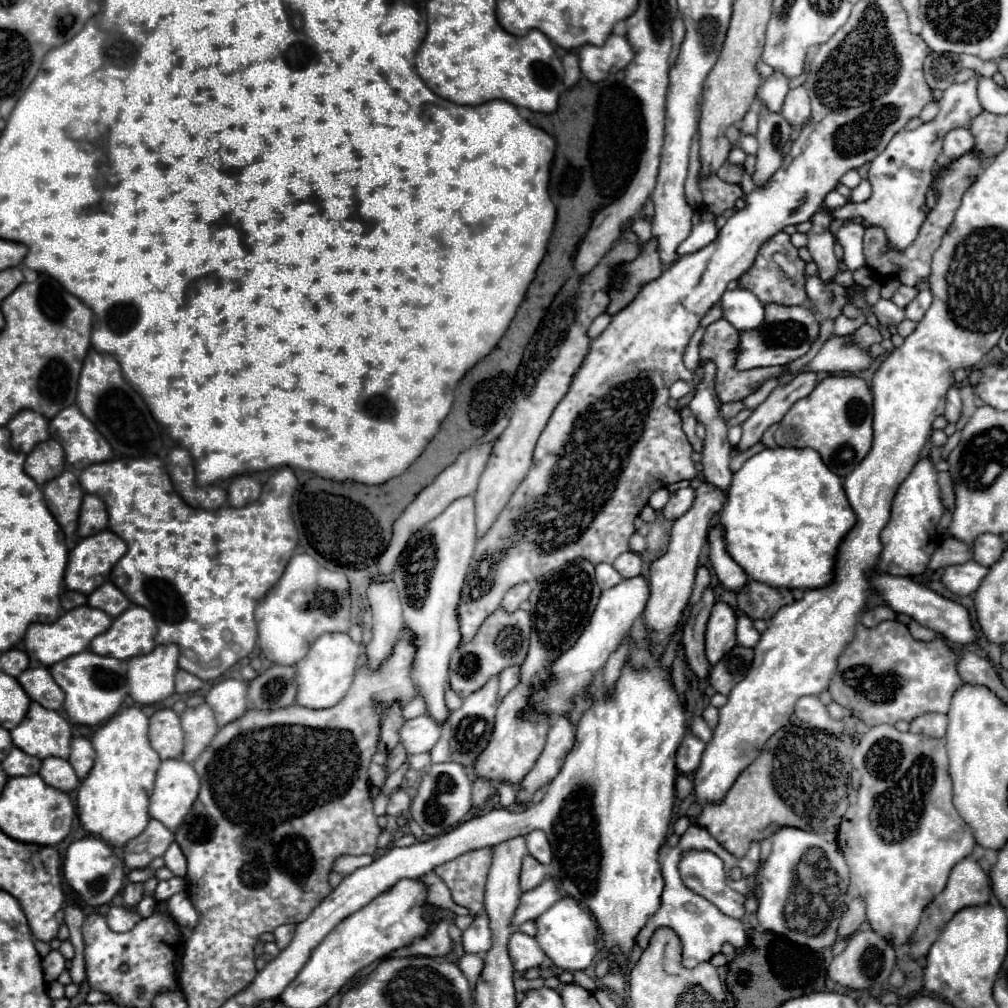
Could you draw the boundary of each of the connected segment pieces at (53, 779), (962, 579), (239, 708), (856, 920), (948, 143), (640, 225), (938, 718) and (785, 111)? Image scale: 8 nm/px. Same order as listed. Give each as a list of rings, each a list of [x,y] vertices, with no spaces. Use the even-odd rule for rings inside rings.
[[[54,756],[42,760],[40,776],[46,784],[50,784],[52,788],[56,788],[60,792],[72,792],[80,782],[74,768],[70,766],[70,762],[62,760],[62,758],[54,758]]]
[[[968,560],[966,564],[960,566],[948,566],[942,576],[942,584],[956,596],[968,596],[976,592],[986,572],[988,572],[986,566],[978,564],[976,560]]]
[[[226,678],[216,682],[210,692],[206,694],[206,704],[216,714],[216,722],[220,726],[226,726],[228,722],[234,722],[238,716],[242,716],[248,708],[246,704],[246,682],[236,678]]]
[[[854,898],[854,900],[848,904],[848,908],[846,908],[846,912],[844,912],[842,920],[840,920],[838,936],[840,936],[840,938],[850,938],[850,936],[860,928],[860,924],[862,924],[864,920],[866,920],[864,902],[862,902],[860,898]]]
[[[958,128],[946,134],[944,138],[944,156],[948,160],[956,160],[958,156],[974,152],[974,136],[966,128]]]
[[[638,218],[634,224],[632,224],[632,230],[638,234],[640,242],[642,244],[648,244],[652,234],[650,234],[650,220],[648,218]]]
[[[922,714],[910,722],[910,732],[922,734],[922,736],[934,736],[944,738],[948,728],[948,716],[944,714]]]
[[[804,86],[788,92],[784,108],[782,108],[782,116],[800,130],[810,122],[810,100]]]

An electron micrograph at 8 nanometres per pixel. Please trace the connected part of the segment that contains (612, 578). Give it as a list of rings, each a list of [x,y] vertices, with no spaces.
[[[596,564],[596,582],[602,590],[616,586],[622,580],[620,572],[614,570],[612,564]]]

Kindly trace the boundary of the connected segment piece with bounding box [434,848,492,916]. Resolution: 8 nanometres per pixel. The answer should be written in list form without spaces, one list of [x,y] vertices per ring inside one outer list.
[[[480,848],[438,866],[434,872],[450,888],[454,902],[466,906],[472,916],[478,916],[484,910],[484,886],[490,864],[492,848]]]

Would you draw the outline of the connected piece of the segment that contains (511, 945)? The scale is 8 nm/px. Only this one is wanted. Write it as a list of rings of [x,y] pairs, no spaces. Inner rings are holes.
[[[514,932],[508,940],[508,952],[510,960],[514,964],[514,970],[524,972],[528,968],[536,968],[544,960],[544,952],[538,946],[536,938],[524,934],[524,932]]]

